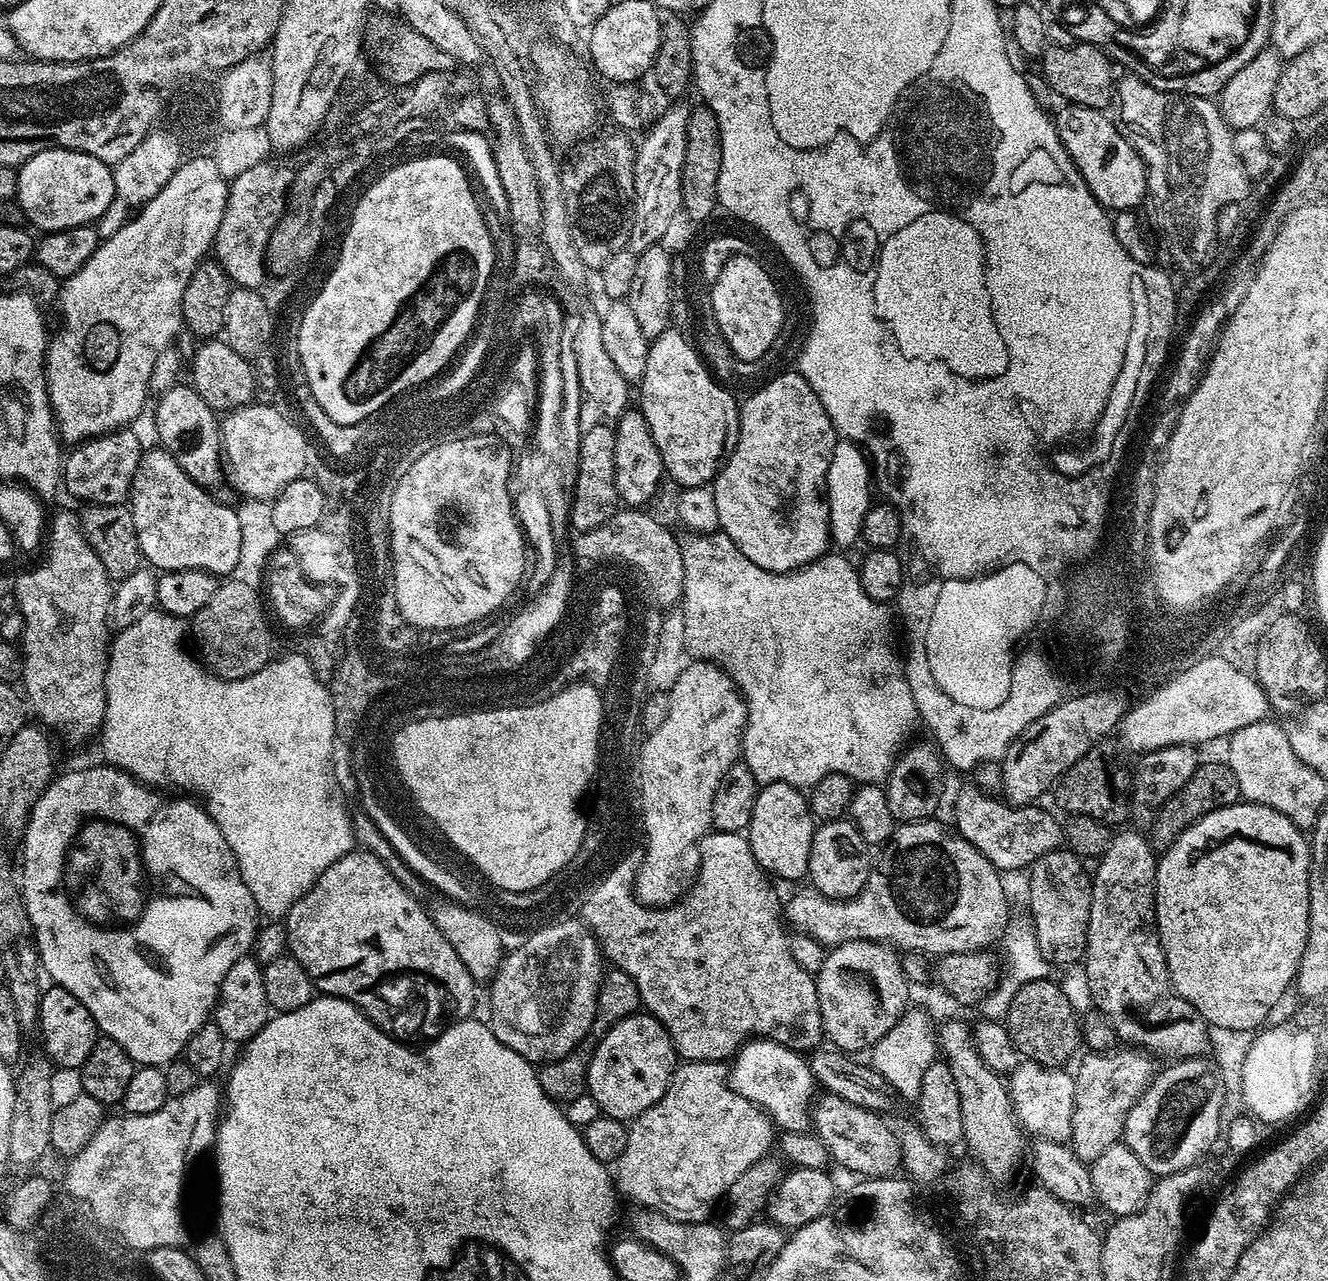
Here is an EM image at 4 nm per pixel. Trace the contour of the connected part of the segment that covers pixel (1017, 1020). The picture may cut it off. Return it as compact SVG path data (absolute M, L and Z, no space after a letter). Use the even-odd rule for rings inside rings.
M1052 978L1030 981L1013 994L1006 1015L1006 1027L1012 1045L1024 1060L1032 1060L1047 1068L1067 1065L1067 1060L1082 1044L1078 1012L1072 1009L1068 996Z

